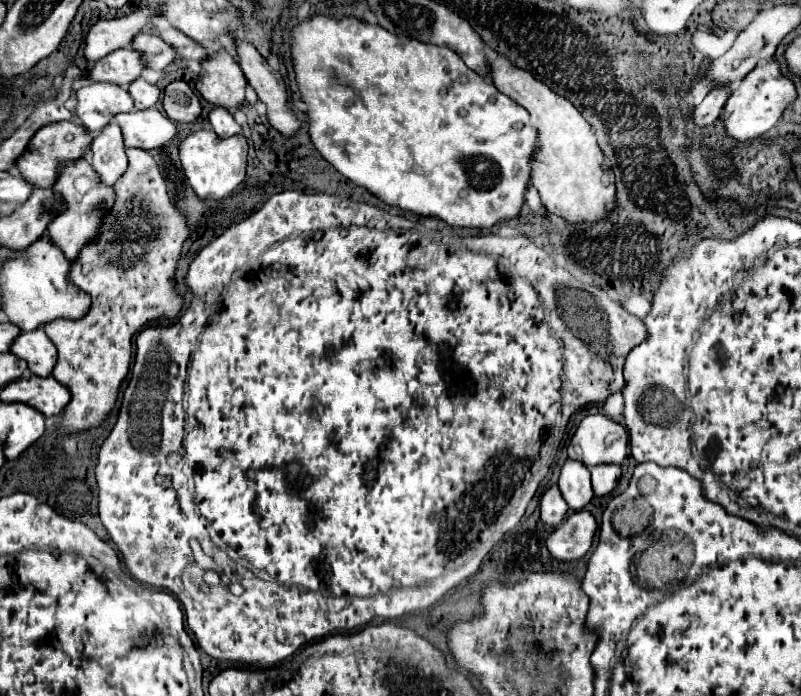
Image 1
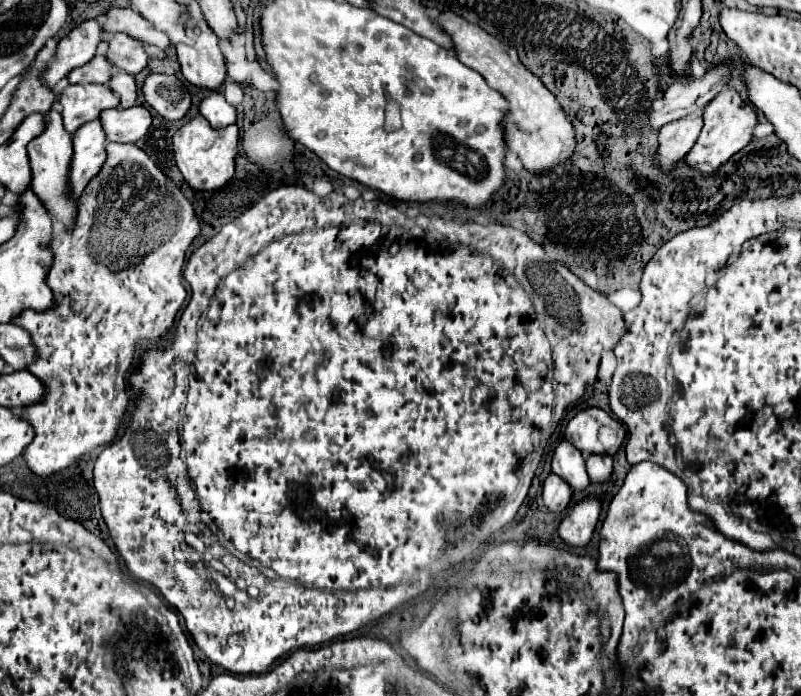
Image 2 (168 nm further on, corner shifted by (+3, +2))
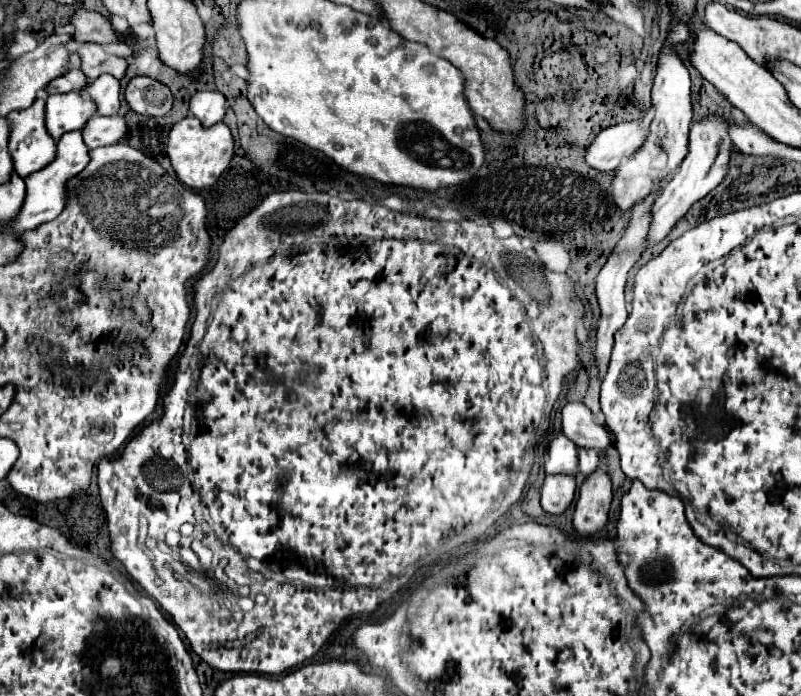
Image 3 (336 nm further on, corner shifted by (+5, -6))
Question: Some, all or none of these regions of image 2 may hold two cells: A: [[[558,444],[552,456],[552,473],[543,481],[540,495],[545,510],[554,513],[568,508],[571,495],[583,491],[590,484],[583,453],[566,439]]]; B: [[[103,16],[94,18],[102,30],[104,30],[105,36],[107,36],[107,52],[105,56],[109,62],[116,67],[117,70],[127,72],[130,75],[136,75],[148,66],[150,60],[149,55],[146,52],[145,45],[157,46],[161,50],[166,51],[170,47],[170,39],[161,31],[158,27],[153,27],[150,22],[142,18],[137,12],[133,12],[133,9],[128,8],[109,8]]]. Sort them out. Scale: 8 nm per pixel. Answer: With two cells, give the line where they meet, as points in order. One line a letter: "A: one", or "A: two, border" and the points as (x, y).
A: two, border (552, 473), (559, 474), (574, 491)
B: two, border (107, 36), (114, 32), (126, 33), (130, 37), (138, 39), (144, 45)

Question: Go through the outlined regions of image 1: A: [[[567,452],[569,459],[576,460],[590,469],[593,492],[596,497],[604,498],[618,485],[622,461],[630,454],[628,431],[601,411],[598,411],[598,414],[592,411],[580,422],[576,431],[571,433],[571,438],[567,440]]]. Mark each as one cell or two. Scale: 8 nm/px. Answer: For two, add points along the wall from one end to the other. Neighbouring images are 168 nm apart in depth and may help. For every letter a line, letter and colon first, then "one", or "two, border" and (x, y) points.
A: two, border (620, 465), (617, 463), (599, 463), (590, 469)

